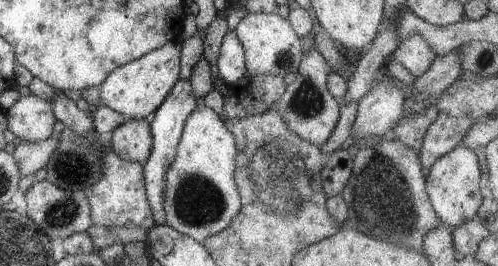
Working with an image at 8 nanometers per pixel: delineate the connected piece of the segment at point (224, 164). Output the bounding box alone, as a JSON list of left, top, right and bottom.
[164,107,242,243]

